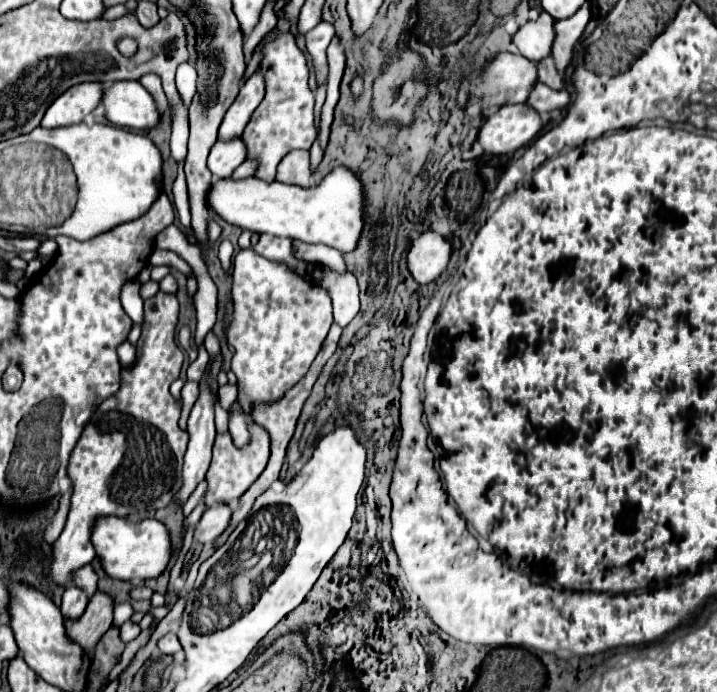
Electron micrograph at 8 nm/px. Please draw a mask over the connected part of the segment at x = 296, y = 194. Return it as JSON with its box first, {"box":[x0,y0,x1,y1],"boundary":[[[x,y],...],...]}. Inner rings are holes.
{"box":[208,166,366,254],"boundary":[[[338,166],[330,174],[324,176],[324,180],[318,186],[312,188],[300,188],[292,184],[282,184],[282,182],[264,182],[258,178],[248,178],[248,180],[220,180],[212,184],[212,192],[208,194],[208,204],[210,210],[220,214],[226,222],[236,224],[240,228],[254,230],[258,234],[272,234],[272,236],[284,236],[292,240],[300,240],[306,244],[326,244],[330,248],[340,250],[342,254],[348,254],[358,248],[362,230],[364,230],[364,208],[366,208],[366,194],[364,194],[364,184],[356,176],[354,170],[348,166]]]}

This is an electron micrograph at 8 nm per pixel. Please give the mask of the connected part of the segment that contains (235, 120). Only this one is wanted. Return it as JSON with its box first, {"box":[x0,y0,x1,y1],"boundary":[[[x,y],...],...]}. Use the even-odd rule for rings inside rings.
{"box":[220,66,264,138],"boundary":[[[260,66],[254,70],[254,74],[248,78],[248,82],[240,88],[240,94],[236,96],[234,104],[228,108],[222,126],[220,126],[220,138],[228,136],[240,136],[256,110],[256,106],[264,98],[264,72],[260,72]]]}

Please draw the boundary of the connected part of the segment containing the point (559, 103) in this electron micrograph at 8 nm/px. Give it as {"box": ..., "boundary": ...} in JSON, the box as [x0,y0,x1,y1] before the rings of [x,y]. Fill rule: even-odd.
{"box":[528,82,570,124],"boundary":[[[538,82],[532,90],[532,96],[528,98],[528,104],[540,112],[542,122],[546,124],[551,120],[552,110],[562,110],[570,104],[570,94],[566,90],[552,90],[546,84]]]}

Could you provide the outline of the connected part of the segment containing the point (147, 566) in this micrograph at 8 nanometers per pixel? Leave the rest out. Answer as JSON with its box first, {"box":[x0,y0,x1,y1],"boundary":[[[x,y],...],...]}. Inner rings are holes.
{"box":[92,516,174,582],"boundary":[[[108,516],[96,524],[92,532],[92,544],[96,548],[96,554],[102,558],[106,574],[128,582],[158,578],[168,568],[174,552],[170,530],[160,520],[154,518],[142,522],[130,522],[126,518]]]}

